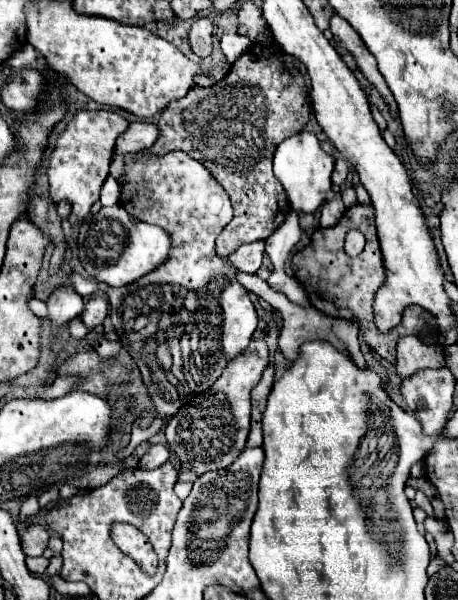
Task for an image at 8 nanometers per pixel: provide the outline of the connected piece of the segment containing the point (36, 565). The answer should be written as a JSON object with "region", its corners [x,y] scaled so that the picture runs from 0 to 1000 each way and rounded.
{"region":[[[83,927],[83,930],[57,930],[57,940],[61,940],[61,950],[66,953],[79,953],[79,957],[96,957],[100,947],[105,947],[105,930],[96,927]]]}

